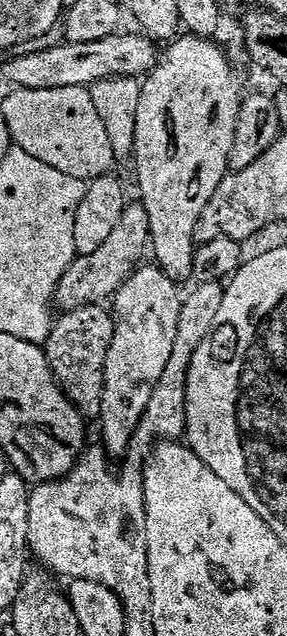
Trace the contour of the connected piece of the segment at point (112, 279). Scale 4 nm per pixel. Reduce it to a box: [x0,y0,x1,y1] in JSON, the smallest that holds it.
[54,201,150,312]

